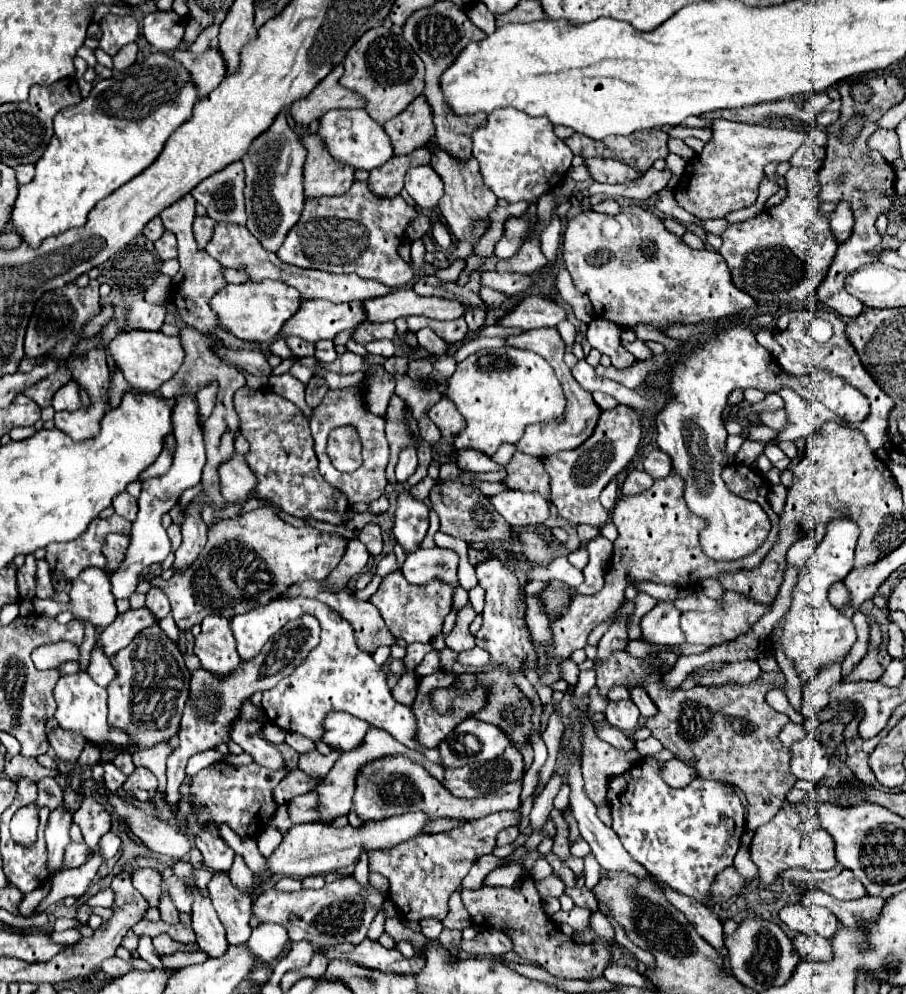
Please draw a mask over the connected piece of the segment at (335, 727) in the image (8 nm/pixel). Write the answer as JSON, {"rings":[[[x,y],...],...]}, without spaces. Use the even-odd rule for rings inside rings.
{"rings":[[[330,713],[326,717],[326,735],[324,743],[336,745],[344,751],[352,751],[364,743],[370,725],[350,713]]]}

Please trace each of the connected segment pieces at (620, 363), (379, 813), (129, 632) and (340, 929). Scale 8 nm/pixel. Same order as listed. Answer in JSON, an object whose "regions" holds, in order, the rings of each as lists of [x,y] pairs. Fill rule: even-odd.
{"regions":[[[[594,319],[590,325],[588,325],[588,343],[598,349],[600,353],[608,355],[612,365],[616,369],[626,369],[630,365],[634,365],[634,355],[628,353],[622,345],[620,345],[620,327],[616,323],[610,323],[606,319]]],[[[384,755],[380,759],[374,759],[372,763],[360,767],[356,775],[356,791],[352,799],[354,813],[366,823],[366,821],[378,821],[388,819],[394,815],[404,815],[408,811],[422,811],[430,819],[458,819],[458,821],[472,821],[486,817],[494,811],[512,811],[520,807],[520,791],[522,783],[510,783],[510,787],[500,787],[492,791],[490,795],[478,797],[478,799],[458,799],[452,797],[442,783],[432,777],[420,763],[408,759],[406,755]]],[[[144,607],[136,609],[136,611],[120,613],[116,617],[116,621],[98,635],[96,645],[102,649],[102,653],[106,657],[112,657],[122,647],[126,647],[142,629],[146,629],[150,625],[154,625],[154,617],[148,611],[144,611]]],[[[344,875],[332,883],[326,883],[322,889],[302,889],[296,893],[284,893],[278,889],[262,891],[254,905],[252,915],[262,923],[278,923],[286,927],[292,941],[312,941],[314,945],[338,945],[352,943],[358,945],[366,939],[368,927],[382,909],[386,895],[376,887],[360,885],[354,875]]]]}

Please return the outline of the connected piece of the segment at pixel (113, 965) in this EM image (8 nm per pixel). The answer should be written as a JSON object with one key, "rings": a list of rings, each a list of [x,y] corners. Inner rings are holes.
{"rings":[[[112,957],[112,959],[102,961],[102,973],[106,973],[108,977],[120,977],[120,975],[132,971],[132,969],[144,969],[144,971],[150,971],[152,965],[146,963],[146,961],[142,961],[140,957],[128,961],[128,963],[122,961],[122,959],[118,959],[118,957]]]}

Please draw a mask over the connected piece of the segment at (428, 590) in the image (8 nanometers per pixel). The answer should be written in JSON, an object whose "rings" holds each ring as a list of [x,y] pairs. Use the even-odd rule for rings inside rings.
{"rings":[[[396,571],[382,579],[378,591],[370,597],[370,603],[380,611],[396,639],[404,639],[406,643],[430,643],[442,631],[442,623],[452,609],[452,595],[454,591],[448,583],[434,581],[422,587],[410,587],[410,583],[402,579],[400,571]]]}

